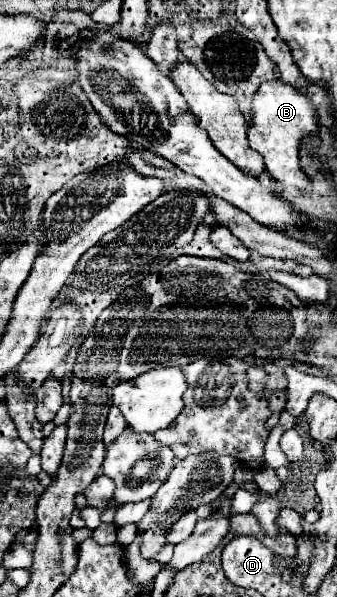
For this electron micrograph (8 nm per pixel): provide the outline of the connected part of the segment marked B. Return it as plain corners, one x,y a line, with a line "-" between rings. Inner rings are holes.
281,79
265,81
259,85
251,101
251,123
247,129
247,137
249,145
265,159
265,167
277,183
293,187
301,185
301,189
313,185
311,179
307,179
307,175
299,169
299,143
305,135
311,135
315,131
315,107
305,91
281,83

